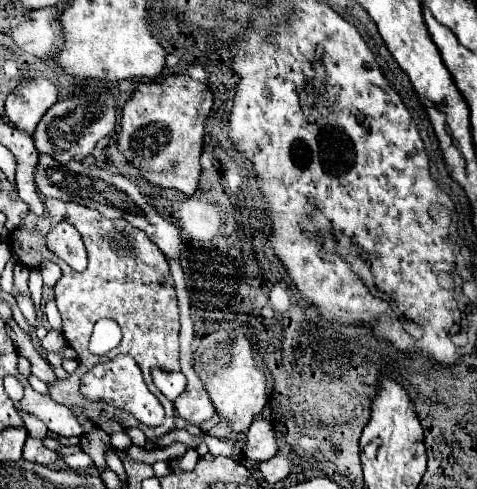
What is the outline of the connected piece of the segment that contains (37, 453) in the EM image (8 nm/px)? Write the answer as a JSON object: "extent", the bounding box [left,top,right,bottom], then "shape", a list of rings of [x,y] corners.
{"extent":[22,438,58,466],"shape":[[[28,438],[26,440],[26,448],[22,452],[22,458],[28,462],[36,462],[42,466],[52,466],[58,460],[58,454],[48,450],[40,438]]]}

